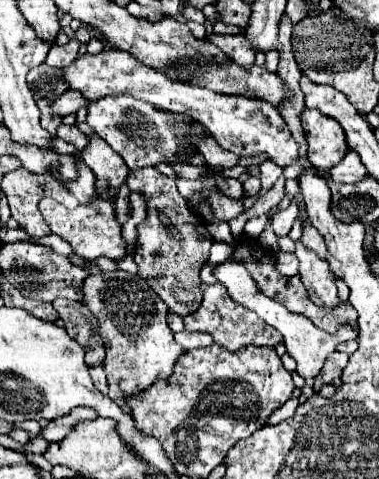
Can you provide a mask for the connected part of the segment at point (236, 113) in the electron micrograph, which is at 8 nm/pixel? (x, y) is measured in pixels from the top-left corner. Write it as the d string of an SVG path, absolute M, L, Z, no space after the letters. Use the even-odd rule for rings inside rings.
M114 47L104 49L96 55L84 53L82 57L74 59L70 65L62 69L62 79L68 85L68 89L80 91L88 103L94 103L102 97L130 95L160 109L188 113L194 121L202 123L212 133L212 137L218 141L220 147L234 151L238 157L266 153L280 167L290 165L298 157L298 145L294 143L286 127L286 121L272 103L246 95L224 95L204 87L176 83L166 75L158 73L156 69L140 63L130 53Z

